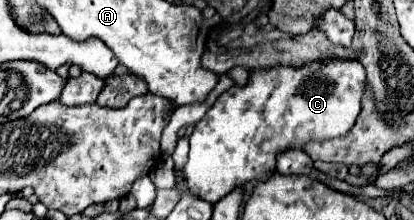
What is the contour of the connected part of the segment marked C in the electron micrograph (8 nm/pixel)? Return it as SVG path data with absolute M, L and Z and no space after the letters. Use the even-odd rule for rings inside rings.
M319 59L301 67L275 65L269 69L251 69L249 81L243 87L233 85L227 89L205 117L193 127L189 161L183 167L183 175L177 175L177 189L189 189L205 201L217 203L223 195L235 187L275 173L277 155L287 149L303 149L309 141L325 141L343 137L355 125L361 113L361 99L365 93L365 67L357 59Z

